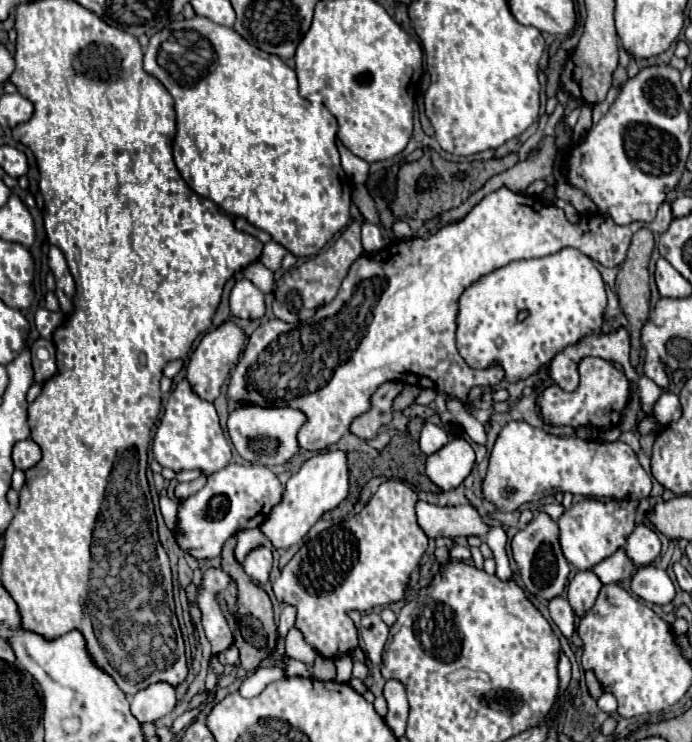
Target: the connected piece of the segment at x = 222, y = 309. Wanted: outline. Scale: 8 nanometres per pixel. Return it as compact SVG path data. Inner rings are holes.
M231 278L224 286L222 302L220 302L220 306L218 306L218 310L216 310L216 316L214 316L214 326L220 326L220 324L224 324L224 322L228 320L228 316L230 316L229 296L235 283L236 280Z

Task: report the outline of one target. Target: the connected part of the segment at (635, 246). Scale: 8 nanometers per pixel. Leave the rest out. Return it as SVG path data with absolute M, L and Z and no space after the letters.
M642 228L640 232L636 232L632 236L630 248L628 248L628 258L626 262L620 266L620 272L616 276L616 294L620 300L620 308L628 318L630 324L630 336L632 336L632 366L638 366L638 352L640 352L640 328L644 326L644 322L648 320L648 312L650 312L650 288L648 288L648 260L654 248L654 238L652 232Z

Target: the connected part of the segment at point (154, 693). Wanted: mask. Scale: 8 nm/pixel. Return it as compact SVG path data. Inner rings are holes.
M164 682L150 684L148 688L136 692L130 698L132 714L142 724L164 718L166 714L170 714L174 710L174 706L176 706L176 688L172 688L172 684L164 684Z

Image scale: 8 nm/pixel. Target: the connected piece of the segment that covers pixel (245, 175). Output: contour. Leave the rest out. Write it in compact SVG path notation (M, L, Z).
M194 16L190 20L180 20L172 22L164 30L156 32L150 38L150 44L144 52L144 70L154 76L174 98L174 110L176 110L176 140L174 140L174 162L184 178L184 182L200 196L210 198L216 202L224 212L234 214L234 216L244 216L250 224L256 228L266 230L272 240L288 248L294 256L314 256L318 254L326 242L350 222L350 182L346 178L346 172L340 166L340 154L336 146L336 118L330 114L326 106L312 106L308 100L304 100L298 94L298 80L296 72L278 56L268 54L252 44L248 44L234 28L226 28L220 24L214 24L208 18Z

